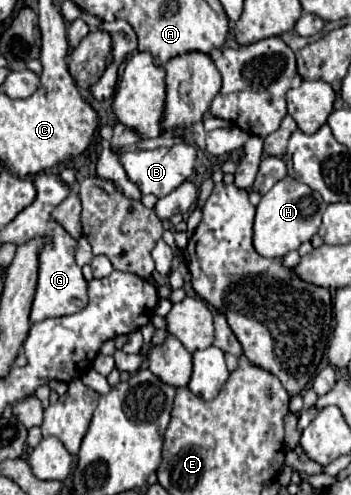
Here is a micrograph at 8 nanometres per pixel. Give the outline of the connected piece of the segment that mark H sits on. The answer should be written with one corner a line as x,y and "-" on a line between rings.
285,177
279,183
271,187
269,193
261,197
261,203
257,205
257,215
255,215
255,225
253,225
253,247
259,255
267,259
277,259
287,255
289,251
299,249
301,243
309,241
319,225
321,217
325,213
325,201
321,195
307,185
299,183
293,177

